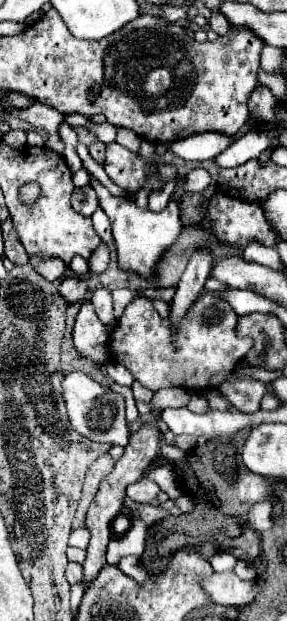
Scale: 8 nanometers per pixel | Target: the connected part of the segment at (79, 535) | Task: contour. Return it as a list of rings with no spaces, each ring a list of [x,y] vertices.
[[[82,527],[82,529],[74,529],[74,531],[70,533],[68,545],[70,545],[70,547],[78,547],[78,549],[86,549],[88,541],[90,541],[90,535],[88,535],[86,529]]]

